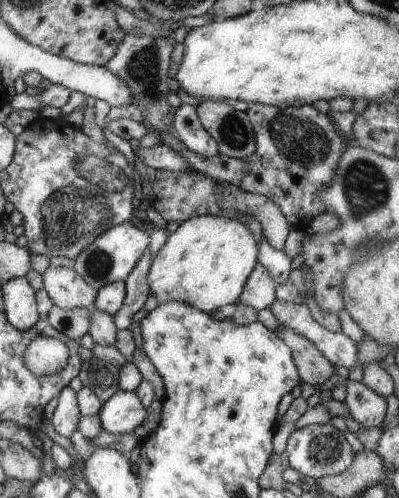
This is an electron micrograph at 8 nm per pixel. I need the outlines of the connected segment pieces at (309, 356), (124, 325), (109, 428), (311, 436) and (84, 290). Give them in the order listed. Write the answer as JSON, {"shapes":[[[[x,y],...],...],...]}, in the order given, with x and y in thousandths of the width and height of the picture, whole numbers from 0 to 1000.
{"shapes":[[[[704,653],[689,667],[697,679],[717,687],[717,695],[732,703],[737,729],[759,769],[802,775],[837,753],[842,743],[835,733],[787,695],[787,687],[762,679],[762,671],[747,671],[732,659]]],[[[368,500],[363,510],[351,514],[341,536],[311,562],[316,596],[293,631],[286,631],[286,647],[296,665],[323,661],[333,635],[363,612],[371,594],[378,590],[371,574],[371,550],[381,530],[381,514]]],[[[298,783],[246,827],[256,859],[276,871],[331,871],[366,841],[368,823],[338,785]]],[[[827,849],[812,853],[772,853],[732,867],[714,906],[724,936],[754,958],[774,956],[792,966],[812,956],[840,956],[865,948],[882,936],[892,910],[870,888],[860,865]]],[[[125,534],[103,554],[108,582],[148,618],[218,618],[238,606],[243,584],[216,570],[183,538]]]]}

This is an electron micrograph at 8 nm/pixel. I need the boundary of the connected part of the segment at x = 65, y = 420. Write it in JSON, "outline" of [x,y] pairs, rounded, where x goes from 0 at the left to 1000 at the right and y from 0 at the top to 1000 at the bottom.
{"outline":[[[165,775],[150,787],[145,815],[140,815],[130,837],[130,855],[140,867],[173,884],[183,867],[195,863],[195,843],[206,839],[190,791],[175,775]]]}

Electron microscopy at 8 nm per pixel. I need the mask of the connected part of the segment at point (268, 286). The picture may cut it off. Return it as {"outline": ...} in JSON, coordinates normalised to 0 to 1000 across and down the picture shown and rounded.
{"outline":[[[647,530],[622,554],[614,578],[607,582],[596,606],[586,612],[602,614],[607,610],[607,614],[622,614],[639,627],[649,627],[674,618],[677,610],[694,602],[689,594],[694,578],[677,546],[657,530]]]}

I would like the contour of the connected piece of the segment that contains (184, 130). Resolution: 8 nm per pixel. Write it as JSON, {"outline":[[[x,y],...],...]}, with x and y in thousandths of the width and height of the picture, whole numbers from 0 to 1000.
{"outline":[[[464,205],[444,209],[434,251],[451,285],[466,299],[501,309],[506,317],[546,317],[551,313],[546,289],[501,249],[491,233],[491,215]]]}

